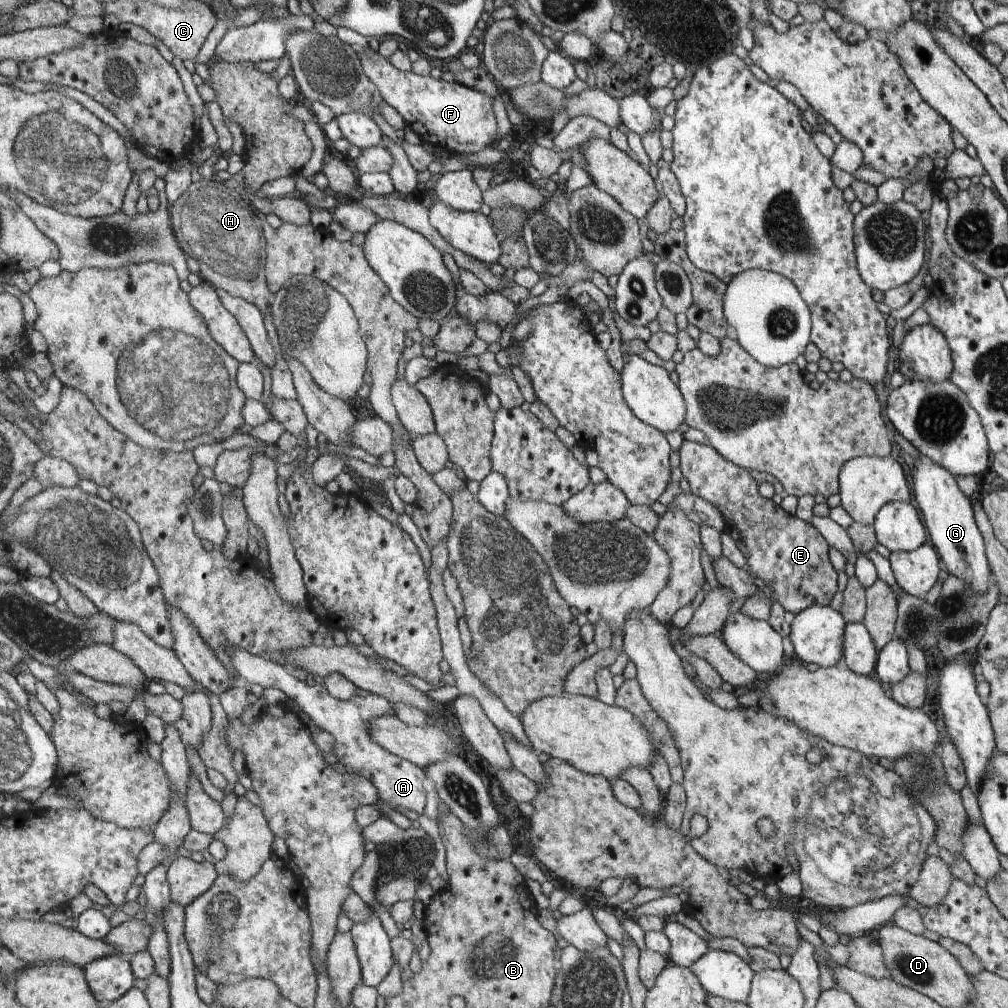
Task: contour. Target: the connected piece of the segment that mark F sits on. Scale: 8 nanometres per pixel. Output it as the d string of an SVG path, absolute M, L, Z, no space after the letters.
M370 47L366 54L358 56L363 71L376 85L385 103L395 108L402 115L402 118L419 135L422 142L432 143L455 154L480 152L494 140L494 136L496 136L496 118L494 118L494 106L492 106L494 100L488 94L473 88L466 88L462 83L456 81L446 82L441 78L435 79L432 76L423 77L412 71L402 72L394 68L388 59L380 56Z

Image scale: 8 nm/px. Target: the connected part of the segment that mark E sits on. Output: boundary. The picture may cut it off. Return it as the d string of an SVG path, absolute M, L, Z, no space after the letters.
M684 438L678 451L679 467L683 472L683 478L686 478L691 486L690 494L703 498L706 502L714 505L722 513L728 527L738 529L740 540L746 544L750 551L750 557L747 558L751 568L750 572L756 574L755 578L760 577L765 583L770 583L776 592L776 601L786 611L793 612L796 615L812 605L830 605L837 593L838 574L828 559L829 544L818 532L818 529L814 528L814 525L799 519L796 515L784 512L784 509L776 506L772 499L764 500L758 494L756 481L752 480L752 476L746 472L746 469L738 468L733 462L722 458L722 455L718 454L714 447Z

